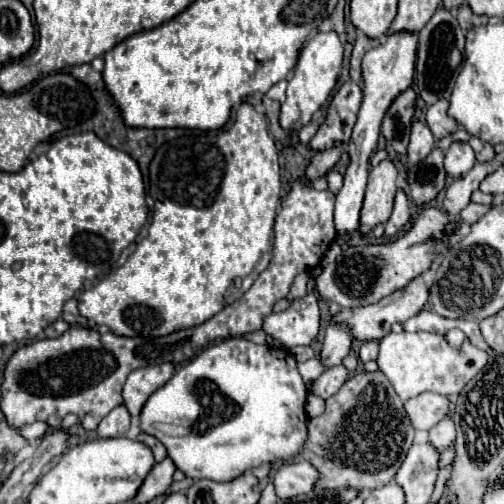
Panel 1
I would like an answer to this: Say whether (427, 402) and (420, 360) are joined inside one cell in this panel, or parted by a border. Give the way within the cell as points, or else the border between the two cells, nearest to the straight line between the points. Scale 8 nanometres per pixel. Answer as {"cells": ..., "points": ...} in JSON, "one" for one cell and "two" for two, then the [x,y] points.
{"cells":"two","points":[[404,401],[419,396],[423,392],[434,392],[448,396],[451,399]]}

